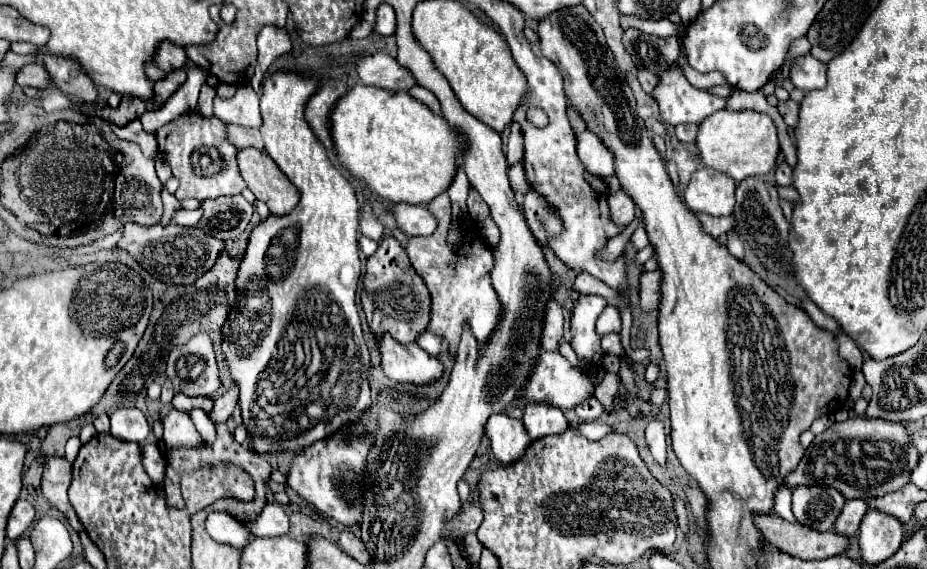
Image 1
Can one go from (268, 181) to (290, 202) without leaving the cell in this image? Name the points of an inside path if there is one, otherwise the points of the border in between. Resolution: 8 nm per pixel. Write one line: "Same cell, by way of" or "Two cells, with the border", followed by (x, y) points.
Same cell, by way of (276, 194)

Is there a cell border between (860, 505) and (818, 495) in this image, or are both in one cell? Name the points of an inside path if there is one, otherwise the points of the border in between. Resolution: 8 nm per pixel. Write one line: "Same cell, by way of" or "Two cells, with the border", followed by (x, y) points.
Two cells, with the border (832, 530), (836, 518), (840, 515), (840, 512), (842, 511), (842, 508), (844, 507), (846, 500)

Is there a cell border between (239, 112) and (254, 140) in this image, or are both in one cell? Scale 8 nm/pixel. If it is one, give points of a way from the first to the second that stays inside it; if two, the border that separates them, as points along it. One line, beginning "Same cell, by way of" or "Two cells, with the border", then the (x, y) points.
Two cells, with the border (226, 125), (235, 124), (246, 128), (259, 129)

